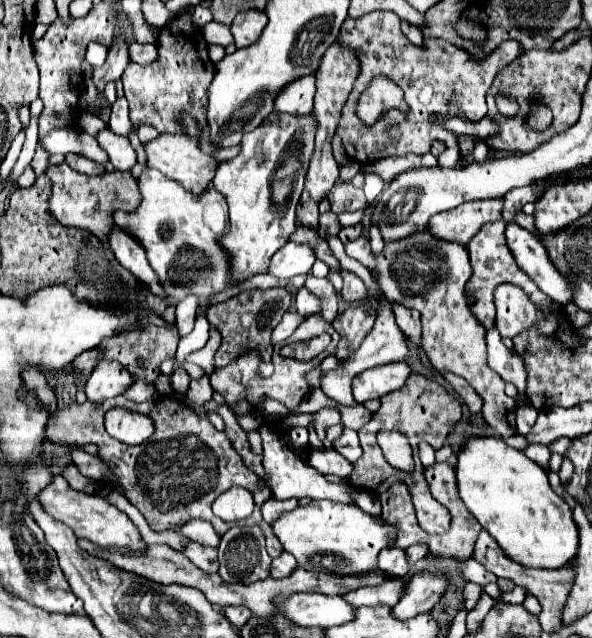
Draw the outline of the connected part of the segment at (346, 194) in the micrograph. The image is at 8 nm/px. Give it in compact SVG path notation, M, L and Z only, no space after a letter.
M341 179L335 183L335 187L331 189L329 195L329 203L331 209L335 213L343 213L343 211L359 211L365 207L365 195L363 189L353 187L351 183L343 183Z

